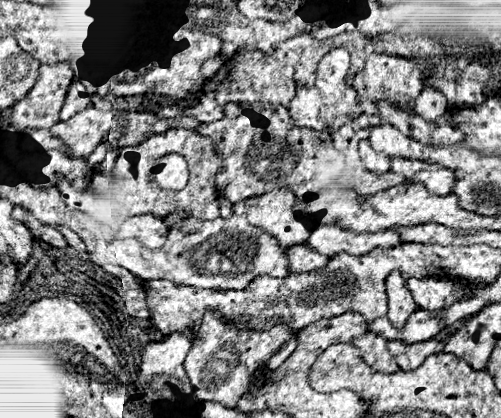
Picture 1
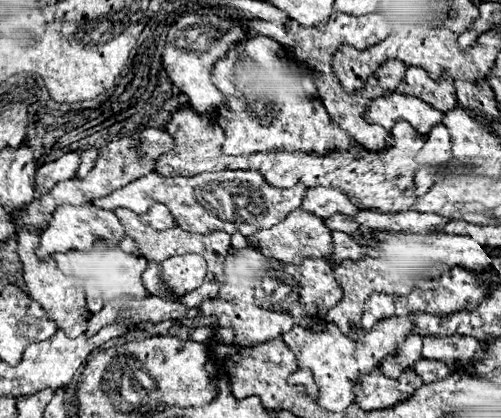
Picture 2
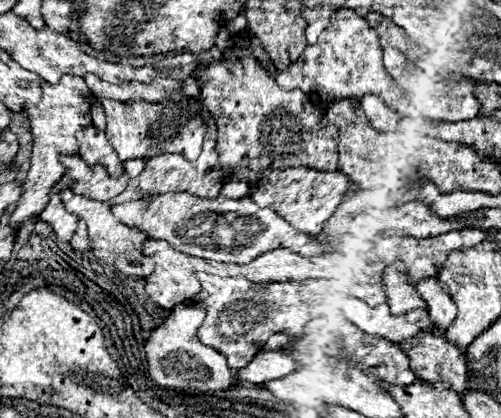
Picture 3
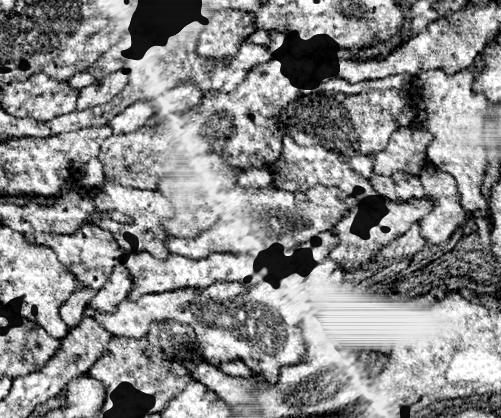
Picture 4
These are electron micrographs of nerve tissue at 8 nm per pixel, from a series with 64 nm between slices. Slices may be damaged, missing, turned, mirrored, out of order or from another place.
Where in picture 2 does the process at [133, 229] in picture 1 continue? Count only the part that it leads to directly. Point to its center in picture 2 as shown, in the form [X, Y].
[159, 217]

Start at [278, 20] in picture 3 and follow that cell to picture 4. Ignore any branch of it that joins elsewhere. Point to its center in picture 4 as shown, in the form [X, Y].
[219, 40]

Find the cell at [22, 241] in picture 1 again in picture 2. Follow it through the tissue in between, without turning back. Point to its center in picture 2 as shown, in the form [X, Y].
[12, 170]

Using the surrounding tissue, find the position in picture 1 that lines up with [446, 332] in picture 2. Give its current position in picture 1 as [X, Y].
[439, 141]

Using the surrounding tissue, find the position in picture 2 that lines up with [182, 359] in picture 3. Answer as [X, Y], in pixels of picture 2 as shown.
[200, 42]

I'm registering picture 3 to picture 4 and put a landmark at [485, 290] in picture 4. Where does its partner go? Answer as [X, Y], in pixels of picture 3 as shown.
[6, 284]

